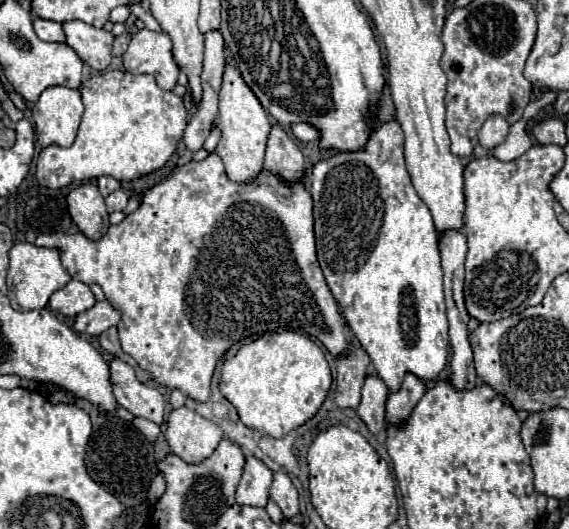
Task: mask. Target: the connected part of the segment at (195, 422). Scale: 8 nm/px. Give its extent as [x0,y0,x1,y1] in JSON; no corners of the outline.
[164,406,222,464]

